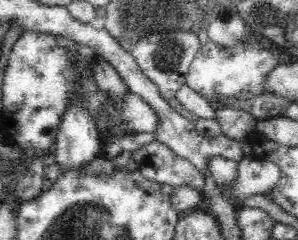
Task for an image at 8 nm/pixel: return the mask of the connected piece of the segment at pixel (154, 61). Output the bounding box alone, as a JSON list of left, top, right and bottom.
[130,31,200,102]

